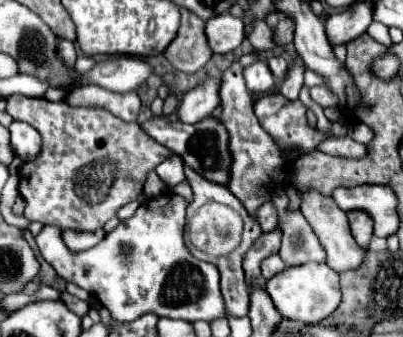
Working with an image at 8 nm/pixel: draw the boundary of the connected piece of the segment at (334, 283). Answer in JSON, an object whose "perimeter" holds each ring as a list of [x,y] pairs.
{"perimeter":[[[306,263],[298,267],[288,267],[284,269],[284,273],[278,273],[272,279],[268,279],[266,291],[282,317],[292,317],[300,321],[322,321],[338,307],[342,299],[338,281],[338,273],[326,263]]]}

